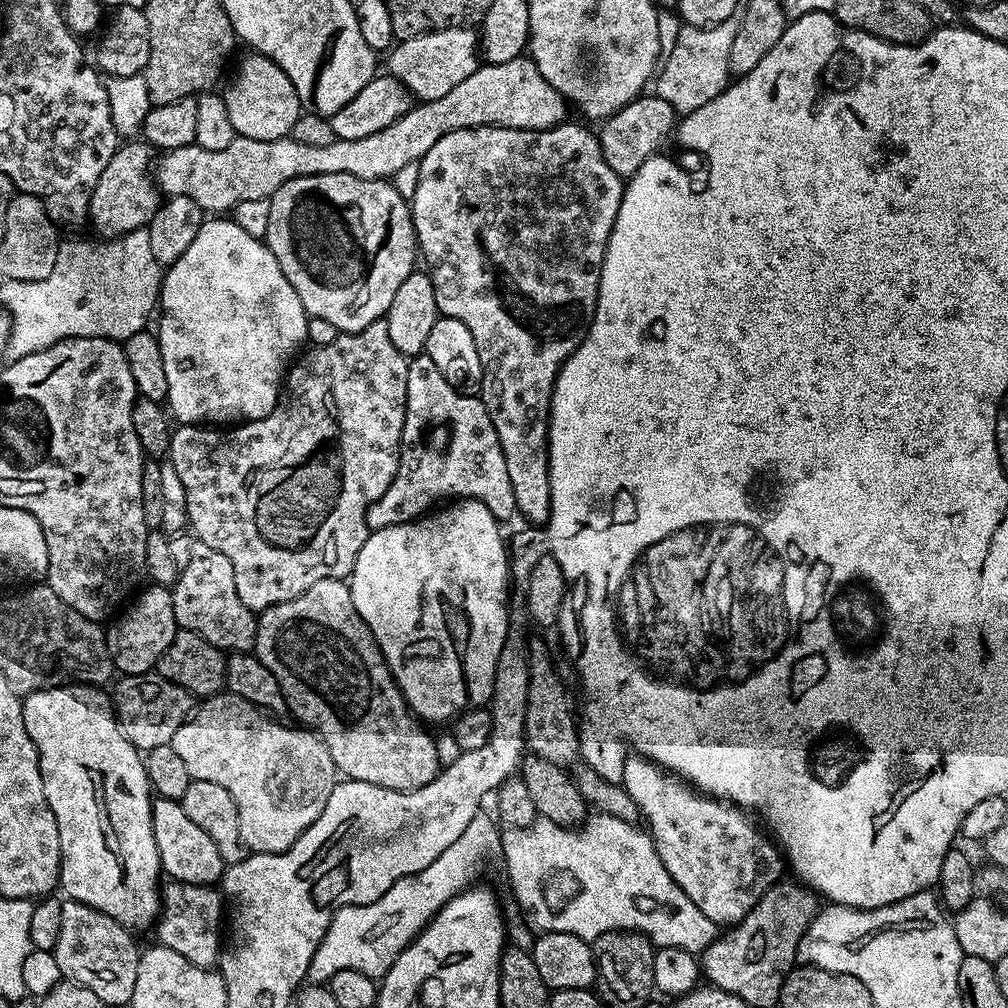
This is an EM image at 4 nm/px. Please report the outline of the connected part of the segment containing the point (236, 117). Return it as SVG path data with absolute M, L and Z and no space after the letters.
M249 53L240 68L224 101L237 135L255 141L285 139L302 113L302 106L294 84L282 73L281 68L260 53Z

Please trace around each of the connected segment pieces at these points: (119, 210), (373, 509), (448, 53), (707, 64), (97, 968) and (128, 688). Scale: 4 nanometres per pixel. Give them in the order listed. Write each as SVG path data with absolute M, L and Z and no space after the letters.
M132 138L127 142L121 143L116 149L114 158L110 158L110 162L106 162L106 170L102 170L102 178L98 178L98 182L94 186L92 197L90 198L90 206L88 207L90 228L93 228L100 235L97 237L115 238L143 228L149 224L154 218L156 211L159 210L162 196L158 191L158 185L153 173L150 171L148 152L150 153L149 145L143 139Z
M427 354L409 359L406 394L408 401L404 407L398 470L386 494L368 508L366 522L369 529L410 524L449 498L481 500L498 522L515 517L514 491L502 446L479 395L466 396L457 392L446 378L442 378L442 370L434 366Z
M472 26L447 28L437 32L427 32L409 40L399 41L387 53L387 71L398 82L402 82L417 101L446 98L458 82L466 82L482 64L480 38L477 29Z
M672 10L657 11L657 16L662 63L654 80L655 95L670 102L677 114L698 110L698 106L706 106L706 102L718 98L730 83L728 51L740 25L739 19L727 20L713 28L695 28L689 24L682 26L679 15Z
M65 899L60 909L62 930L58 934L54 953L61 977L98 994L105 1006L131 1005L142 951L141 945L136 945L132 937L135 935L114 918L77 900Z
M152 670L143 675L121 675L119 679L115 681L114 715L125 738L142 754L154 750L154 746L171 744L178 726L194 711L192 693Z

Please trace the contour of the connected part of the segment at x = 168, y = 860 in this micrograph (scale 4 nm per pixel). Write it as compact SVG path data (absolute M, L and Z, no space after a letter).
M156 798L152 801L152 826L154 842L158 846L158 858L165 877L181 880L184 884L216 886L223 881L226 856L218 850L214 838L197 826L182 810L180 801Z

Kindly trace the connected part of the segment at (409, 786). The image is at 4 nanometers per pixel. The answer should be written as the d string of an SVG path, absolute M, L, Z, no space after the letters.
M344 580L314 582L314 586L298 594L298 598L290 598L259 613L254 654L272 671L274 678L278 678L278 686L282 686L282 694L288 699L291 715L296 715L301 725L323 738L341 777L409 792L426 786L440 773L442 759L427 732L429 729L422 726L404 703L404 696L372 637L372 631L358 610L354 610L351 587Z

